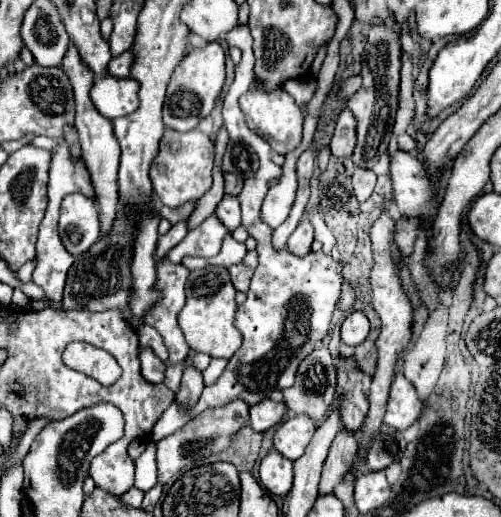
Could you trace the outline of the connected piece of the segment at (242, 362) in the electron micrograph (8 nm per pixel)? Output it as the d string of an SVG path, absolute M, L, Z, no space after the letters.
M236 25L228 35L226 41L230 47L238 47L242 51L242 61L236 65L236 79L230 85L226 97L224 97L224 123L230 133L230 139L242 139L246 141L260 157L260 169L252 179L246 179L242 191L238 193L240 209L242 209L242 227L248 231L250 237L258 241L258 267L254 271L248 299L238 305L236 315L234 315L234 325L242 333L242 347L230 357L224 373L220 379L204 387L200 401L194 405L194 409L184 409L178 403L172 403L162 419L156 423L152 431L152 441L160 441L162 437L178 431L186 421L192 419L192 415L202 413L204 409L210 407L222 407L234 399L242 399L248 405L254 405L268 397L274 389L286 389L292 387L294 375L298 369L298 363L316 347L316 343L326 335L332 311L336 307L338 295L340 295L340 285L342 285L342 275L338 273L338 263L322 253L322 251L312 251L306 257L296 257L292 253L284 251L274 251L270 245L270 235L272 229L262 223L260 219L260 205L264 201L264 195L268 191L268 181L280 175L280 167L272 163L272 149L270 145L260 139L254 131L246 127L244 115L238 105L238 97L246 93L254 81L254 53L252 53L252 39L250 31L246 25Z

